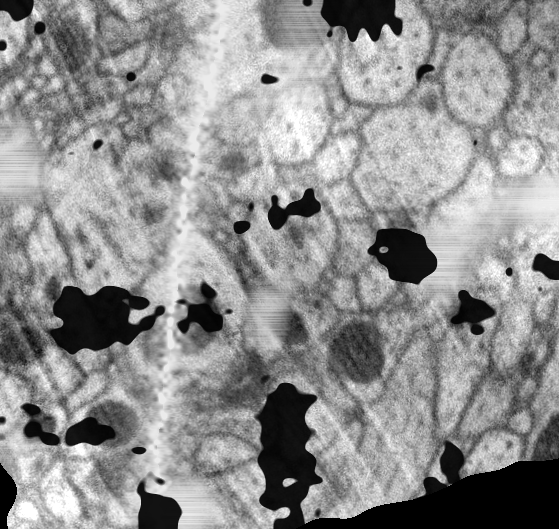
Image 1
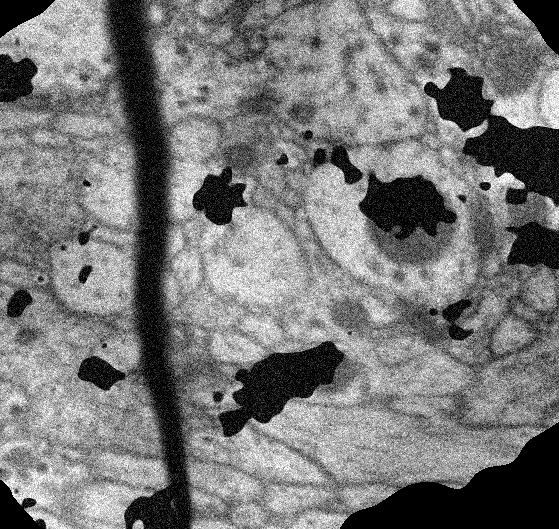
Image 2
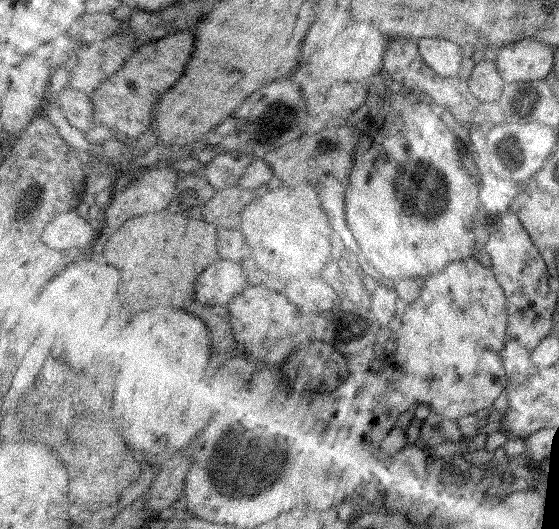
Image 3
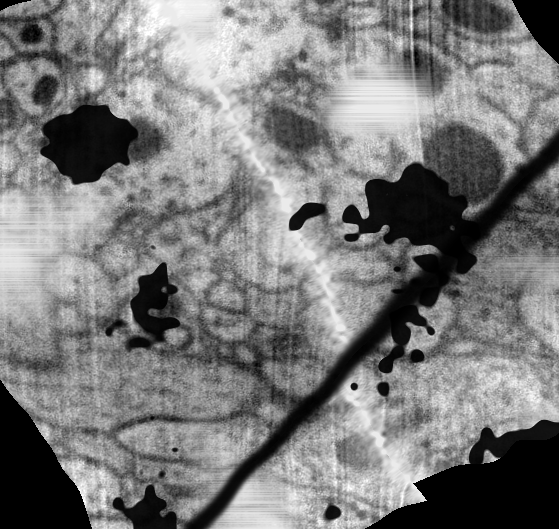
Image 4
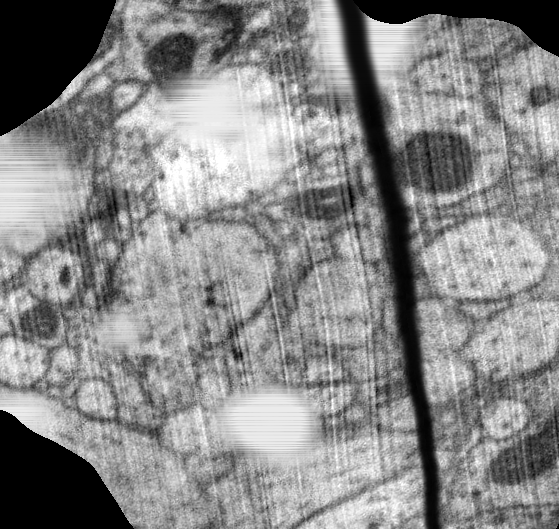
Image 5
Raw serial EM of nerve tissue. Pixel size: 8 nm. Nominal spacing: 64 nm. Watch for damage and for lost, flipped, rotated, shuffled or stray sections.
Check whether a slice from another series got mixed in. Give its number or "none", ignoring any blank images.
none

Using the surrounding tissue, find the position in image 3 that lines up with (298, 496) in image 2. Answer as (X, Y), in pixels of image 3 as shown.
(153, 28)

